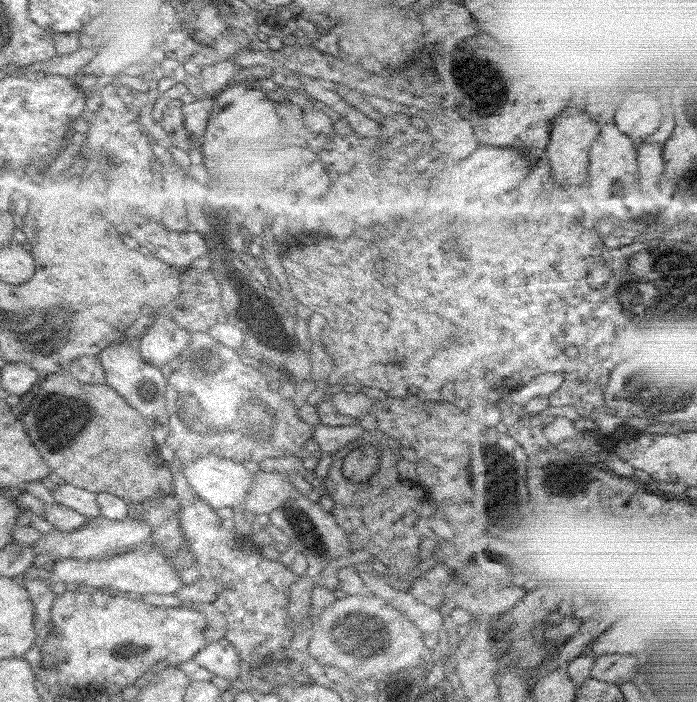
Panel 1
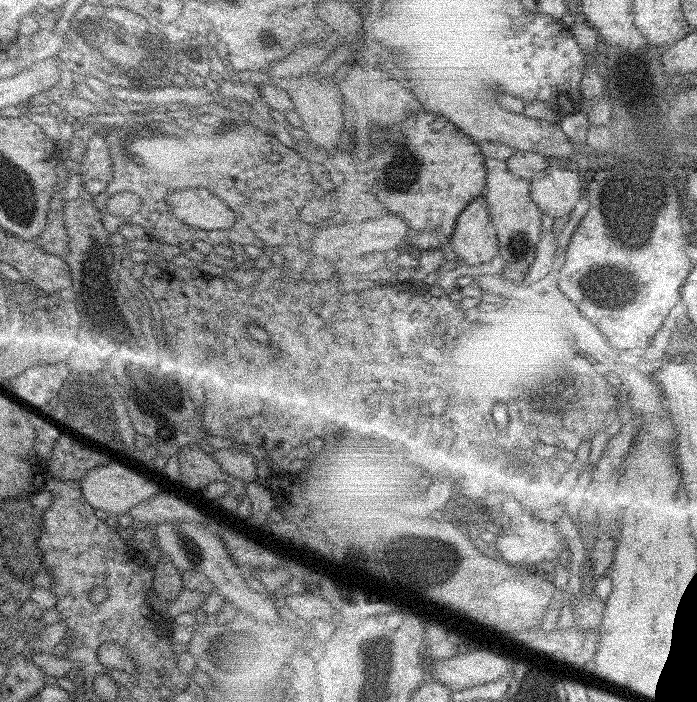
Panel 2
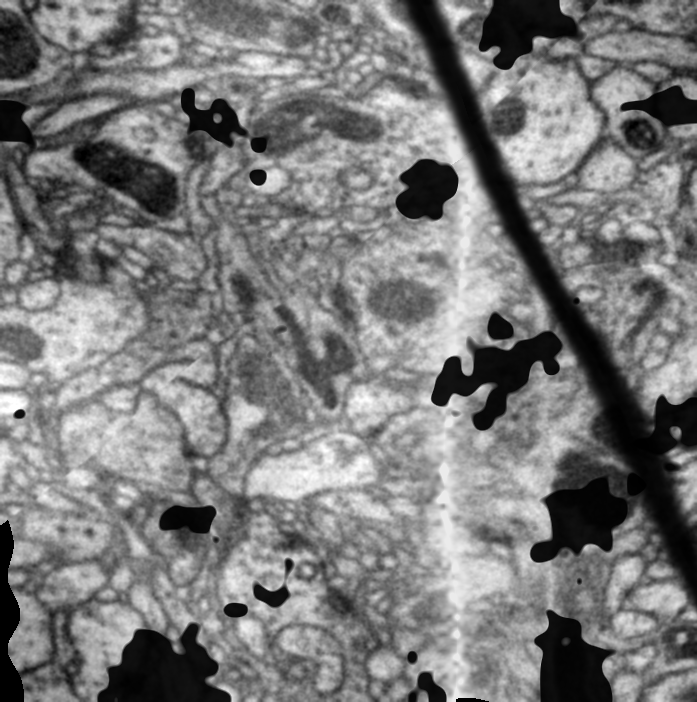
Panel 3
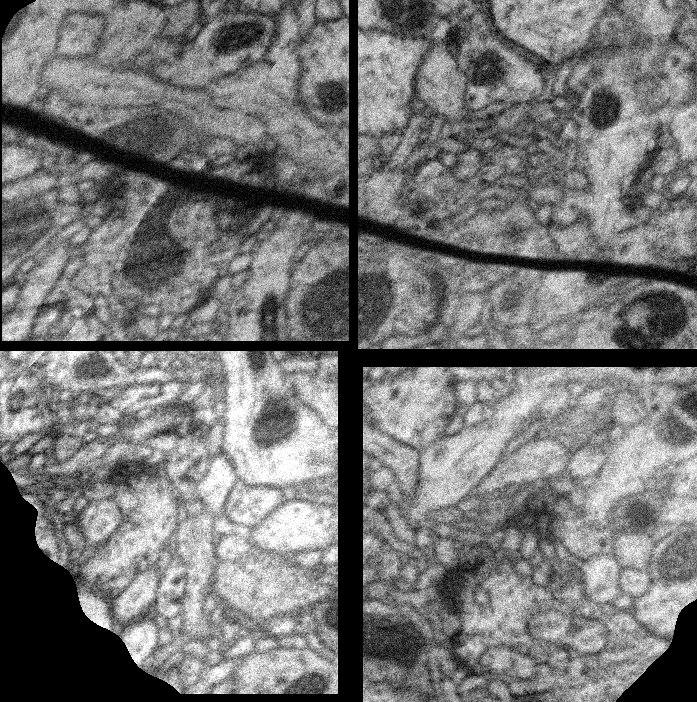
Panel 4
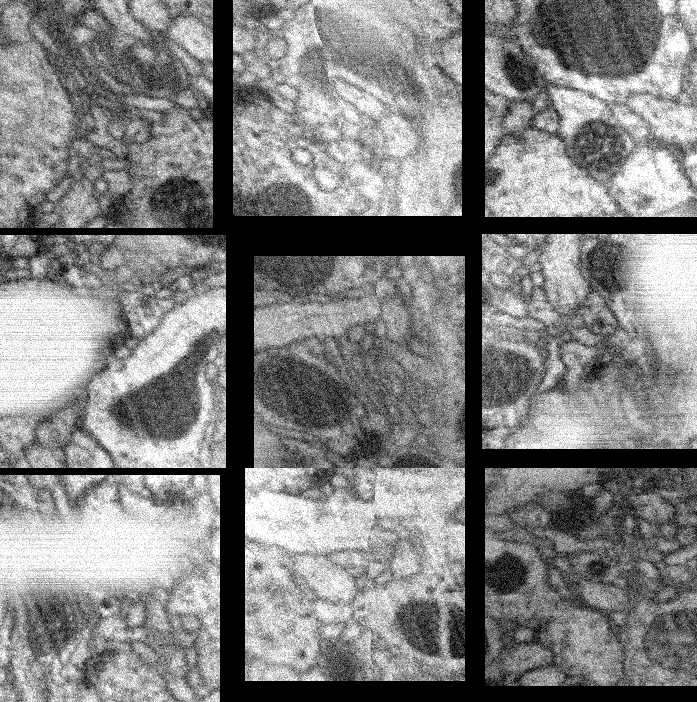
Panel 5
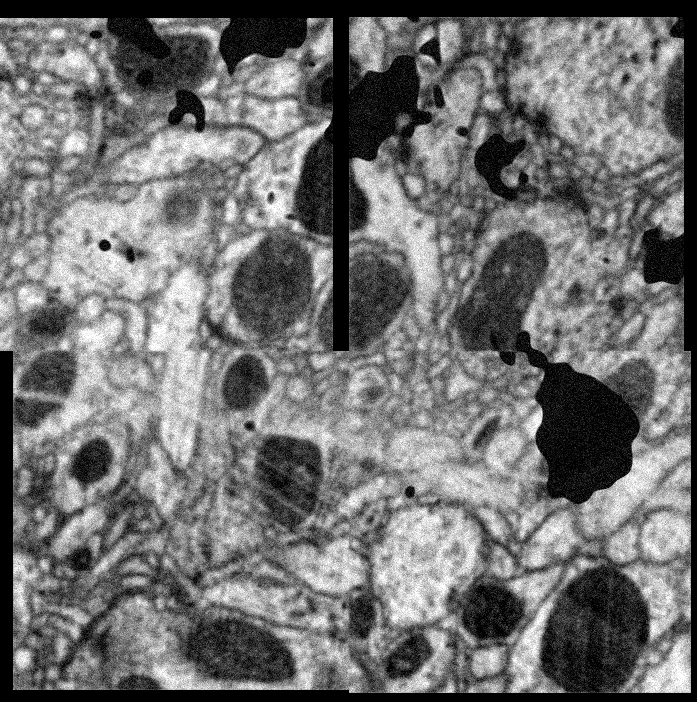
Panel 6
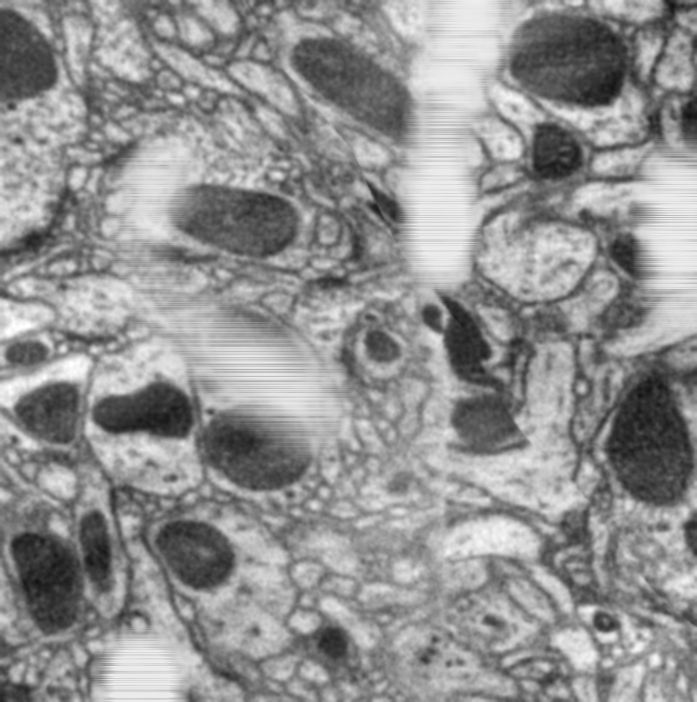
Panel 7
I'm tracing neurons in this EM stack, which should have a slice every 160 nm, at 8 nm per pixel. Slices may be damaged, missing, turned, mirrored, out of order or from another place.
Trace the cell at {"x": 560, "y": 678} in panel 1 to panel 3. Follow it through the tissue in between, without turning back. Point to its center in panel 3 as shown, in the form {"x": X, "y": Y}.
{"x": 630, "y": 624}

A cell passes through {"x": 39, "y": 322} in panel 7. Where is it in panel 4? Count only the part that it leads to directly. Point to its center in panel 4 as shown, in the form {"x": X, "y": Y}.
{"x": 97, "y": 523}

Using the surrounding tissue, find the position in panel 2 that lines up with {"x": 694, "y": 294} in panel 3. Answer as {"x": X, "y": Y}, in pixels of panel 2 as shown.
{"x": 548, "y": 398}

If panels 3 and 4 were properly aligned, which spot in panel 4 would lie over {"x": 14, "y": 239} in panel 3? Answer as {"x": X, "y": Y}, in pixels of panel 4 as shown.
{"x": 37, "y": 500}

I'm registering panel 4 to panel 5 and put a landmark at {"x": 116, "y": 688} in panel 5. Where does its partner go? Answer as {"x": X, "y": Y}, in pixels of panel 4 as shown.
{"x": 486, "y": 657}

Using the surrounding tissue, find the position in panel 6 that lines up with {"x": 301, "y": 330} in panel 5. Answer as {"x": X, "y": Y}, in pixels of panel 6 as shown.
{"x": 415, "y": 331}

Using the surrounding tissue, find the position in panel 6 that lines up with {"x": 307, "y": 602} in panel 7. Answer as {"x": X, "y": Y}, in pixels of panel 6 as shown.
{"x": 112, "y": 306}

